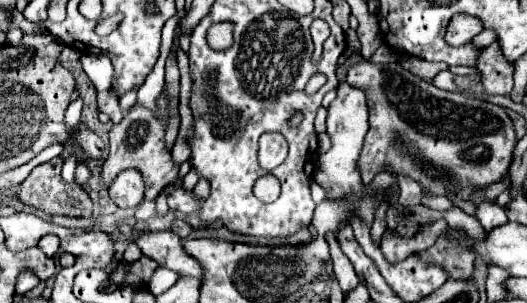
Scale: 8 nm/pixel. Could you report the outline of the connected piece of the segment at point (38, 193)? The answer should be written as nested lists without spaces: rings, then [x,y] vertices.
[[[53,158],[53,160],[45,162],[45,164],[39,164],[37,168],[33,168],[31,174],[27,176],[27,180],[17,190],[17,196],[25,204],[33,204],[37,208],[43,208],[47,214],[63,214],[63,216],[91,218],[93,216],[93,200],[89,198],[89,194],[83,188],[69,186],[61,178],[61,166],[63,166],[63,158]]]

